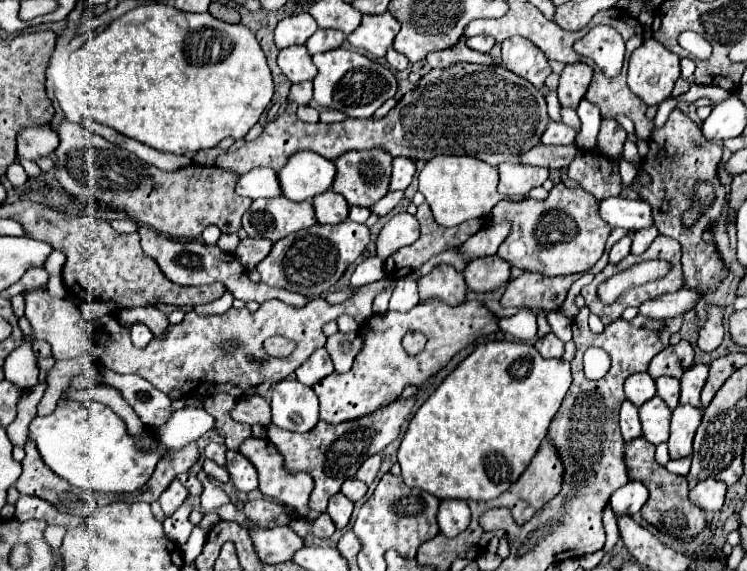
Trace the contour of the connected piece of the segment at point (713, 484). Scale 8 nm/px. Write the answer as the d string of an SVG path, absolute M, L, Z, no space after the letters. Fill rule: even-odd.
M705 479L705 481L699 481L689 497L695 505L699 505L703 511L719 511L723 507L723 499L725 499L725 491L727 491L727 485L723 481L717 481L717 479Z

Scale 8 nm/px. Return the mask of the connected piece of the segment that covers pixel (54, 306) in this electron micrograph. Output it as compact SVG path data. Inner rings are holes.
M387 279L377 283L365 285L359 289L355 297L341 305L329 305L325 299L309 301L307 307L295 309L277 299L265 301L255 313L247 307L243 309L229 309L223 315L215 317L199 317L195 311L187 313L183 323L171 325L163 339L151 339L145 349L135 349L129 339L129 329L123 329L117 318L111 314L105 315L97 321L87 323L81 319L79 309L69 299L51 297L45 289L35 289L25 293L25 317L35 331L35 339L45 339L53 347L53 357L71 359L81 353L97 353L100 367L113 369L117 373L135 373L143 379L151 381L159 391L169 393L179 389L187 397L197 395L215 395L215 393L231 393L235 397L249 397L249 395L263 395L271 385L289 377L307 357L325 345L323 325L337 319L343 313L359 311L359 325L371 319L371 303L373 297L387 285ZM273 335L283 335L297 343L295 351L289 357L269 357L263 351L263 341ZM235 341L237 347L234 352L226 355L222 351L224 343Z

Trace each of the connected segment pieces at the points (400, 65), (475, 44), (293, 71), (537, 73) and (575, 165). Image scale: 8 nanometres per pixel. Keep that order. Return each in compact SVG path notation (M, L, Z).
M389 49L389 51L387 51L387 55L385 55L385 59L389 61L389 65L391 65L395 71L403 71L403 69L407 69L407 67L409 67L409 59L407 59L405 55L397 53L395 49Z
M479 35L479 37L467 39L467 47L475 49L475 51L479 51L479 53L489 53L493 45L495 45L495 39L491 39L491 37L487 37L487 35Z
M293 45L293 47L281 49L279 57L277 57L277 65L291 83L305 81L305 79L291 79L291 77L315 77L317 75L317 67L313 65L311 55L307 53L307 49L303 45Z
M511 37L511 39L503 41L501 55L503 55L505 69L527 79L537 89L543 87L547 75L551 73L551 67L547 63L547 57L543 55L543 51L523 37Z
M579 149L573 163L567 167L569 179L577 181L595 199L607 199L621 193L619 165L597 149Z

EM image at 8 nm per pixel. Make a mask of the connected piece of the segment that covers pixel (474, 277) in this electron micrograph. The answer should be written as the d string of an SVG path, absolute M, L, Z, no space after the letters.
M497 255L477 257L465 267L463 275L465 275L465 283L471 291L485 293L485 291L493 291L493 289L505 285L509 281L511 267L507 261L499 259Z

